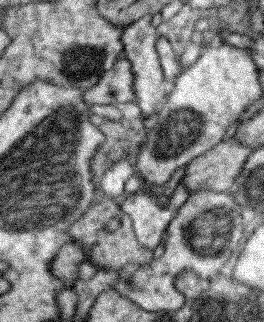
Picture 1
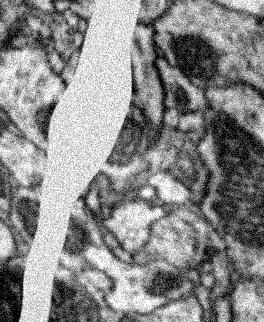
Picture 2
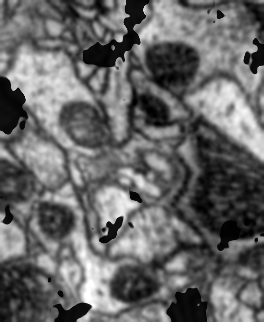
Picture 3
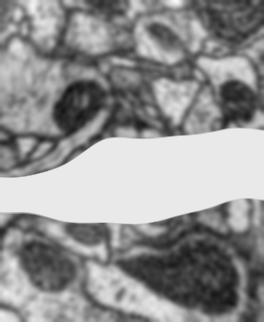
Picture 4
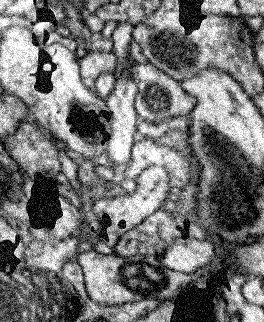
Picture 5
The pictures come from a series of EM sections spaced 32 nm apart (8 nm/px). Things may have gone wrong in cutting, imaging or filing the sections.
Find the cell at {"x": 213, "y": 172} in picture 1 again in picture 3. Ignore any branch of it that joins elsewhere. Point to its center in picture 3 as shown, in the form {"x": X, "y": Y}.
{"x": 48, "y": 163}

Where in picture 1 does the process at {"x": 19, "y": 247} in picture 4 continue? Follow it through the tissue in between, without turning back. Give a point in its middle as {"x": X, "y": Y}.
{"x": 67, "y": 46}

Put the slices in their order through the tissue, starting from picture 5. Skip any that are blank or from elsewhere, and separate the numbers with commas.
5, 4, 3, 2, 1

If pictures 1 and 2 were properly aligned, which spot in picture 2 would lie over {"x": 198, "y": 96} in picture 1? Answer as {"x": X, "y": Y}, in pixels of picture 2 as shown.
{"x": 45, "y": 94}

